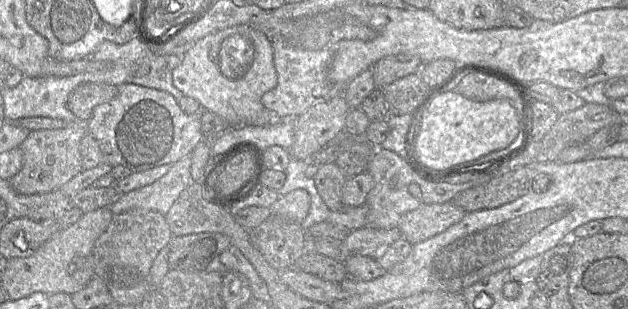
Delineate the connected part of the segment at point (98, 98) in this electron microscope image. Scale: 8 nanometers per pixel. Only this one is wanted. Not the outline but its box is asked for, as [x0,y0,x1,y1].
[67,82,118,122]

